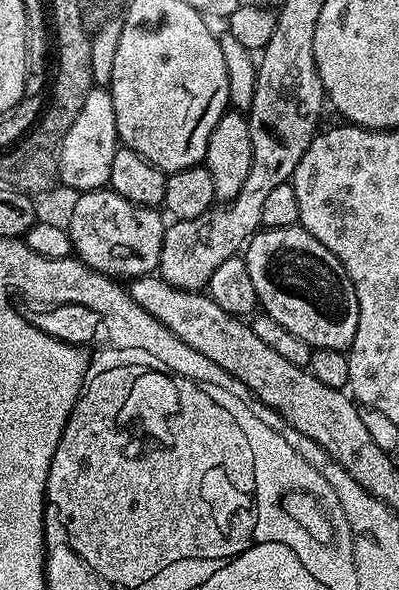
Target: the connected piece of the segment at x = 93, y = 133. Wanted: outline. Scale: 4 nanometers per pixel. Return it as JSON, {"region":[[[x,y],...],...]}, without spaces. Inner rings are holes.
{"region":[[[96,85],[84,97],[84,106],[76,113],[72,129],[64,133],[64,141],[58,148],[58,177],[61,186],[71,187],[74,193],[103,190],[110,182],[112,157],[120,144],[116,133],[116,108],[105,86]]]}

